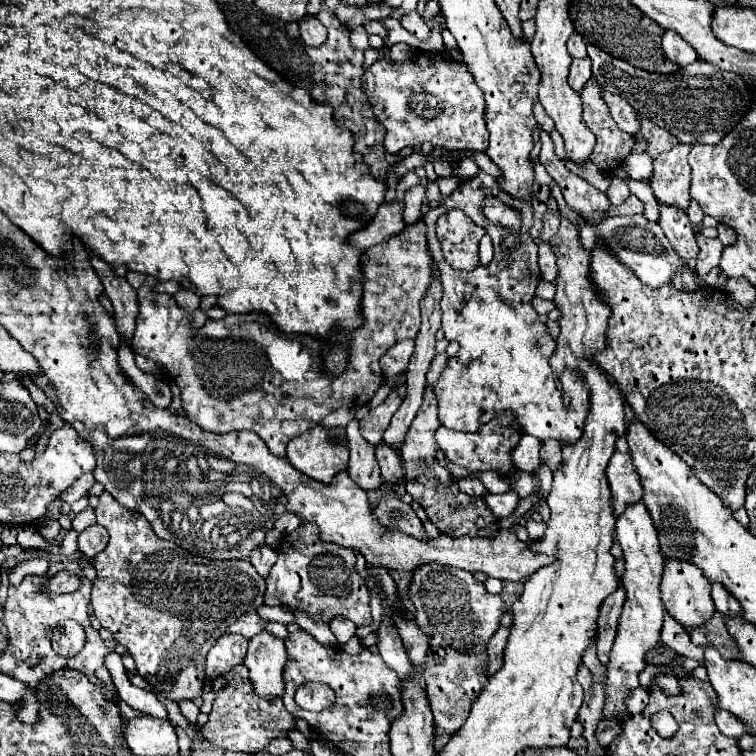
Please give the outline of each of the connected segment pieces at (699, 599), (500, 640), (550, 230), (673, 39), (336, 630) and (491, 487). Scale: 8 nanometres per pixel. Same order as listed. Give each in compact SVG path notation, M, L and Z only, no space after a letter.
M666 563L664 565L664 575L662 575L662 599L666 605L666 611L686 629L696 629L706 625L712 615L716 613L714 601L710 597L710 581L698 571L698 567L690 567L690 563Z
M500 627L494 633L494 637L490 639L488 651L486 651L488 653L488 669L486 669L488 675L492 675L492 673L496 673L500 669L500 665L502 665L502 653L504 653L508 635L510 635L510 629L508 627Z
M554 197L548 199L548 211L544 215L544 229L542 229L542 239L544 241L550 241L556 231L558 231L558 225L560 225L560 209L558 209L558 203Z
M664 31L662 49L664 49L666 57L680 67L686 67L688 63L694 63L698 59L696 51L676 31Z
M338 617L338 619L332 619L330 629L332 629L332 633L334 633L338 645L344 645L348 639L352 639L352 637L356 635L356 629L358 629L358 627L356 627L354 623L350 623L348 619Z
M476 473L476 477L482 479L482 483L486 485L486 489L490 493L506 493L506 491L510 491L510 485L502 477L498 477L494 473Z

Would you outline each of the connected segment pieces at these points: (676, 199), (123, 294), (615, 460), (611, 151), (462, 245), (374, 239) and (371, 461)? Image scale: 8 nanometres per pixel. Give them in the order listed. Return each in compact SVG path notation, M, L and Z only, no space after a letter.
M676 145L668 153L662 153L654 159L654 171L648 185L652 187L658 203L686 211L690 205L690 165L688 165L690 147Z
M92 255L92 267L102 279L104 293L114 305L114 319L120 337L124 339L124 343L132 345L132 337L136 331L136 317L138 317L138 299L134 289L126 283L124 277L116 277L112 273L112 267L102 259L98 259L96 255Z
M616 451L606 467L606 479L612 491L612 513L620 517L626 507L642 501L642 485L640 477L632 465L632 457L628 453Z
M594 77L586 83L580 97L584 107L584 121L588 129L596 135L596 145L594 151L590 153L590 161L596 163L600 171L612 173L630 155L634 147L632 135L626 135L624 131L618 129L616 121L612 119L602 99L602 87Z
M452 209L440 215L436 233L444 257L454 269L476 269L479 242L486 234L485 228L477 226L462 210Z
M392 199L392 201L382 203L374 221L366 229L350 235L350 245L356 245L358 249L368 249L376 243L382 243L382 241L402 233L406 227L402 211L404 211L402 199Z
M358 421L348 423L346 427L348 443L350 443L350 463L348 475L350 479L362 487L364 491L374 491L382 487L382 477L378 471L378 461L374 457L376 445L370 445L358 431Z

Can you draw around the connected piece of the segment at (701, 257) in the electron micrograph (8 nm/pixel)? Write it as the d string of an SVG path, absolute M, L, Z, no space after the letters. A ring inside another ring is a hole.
M698 237L698 255L696 255L696 275L698 277L704 277L708 275L714 267L718 267L718 261L720 261L720 255L722 255L722 241L720 239L708 239L708 237Z

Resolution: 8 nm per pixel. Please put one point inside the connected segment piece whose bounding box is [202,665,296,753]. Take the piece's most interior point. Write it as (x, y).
(240, 721)

